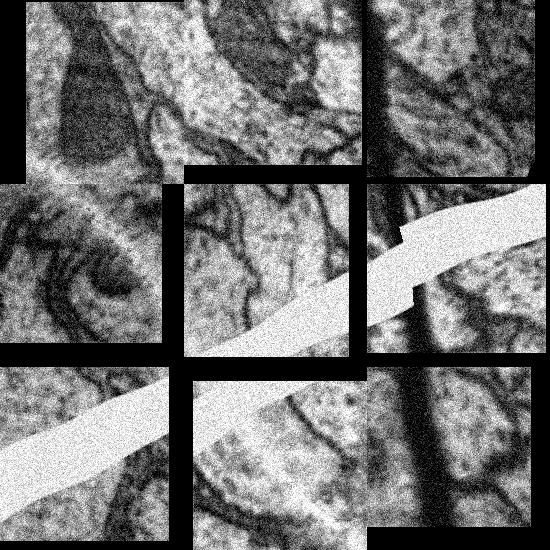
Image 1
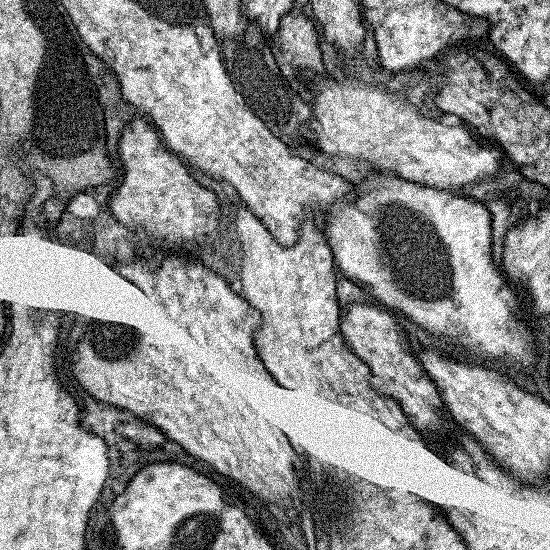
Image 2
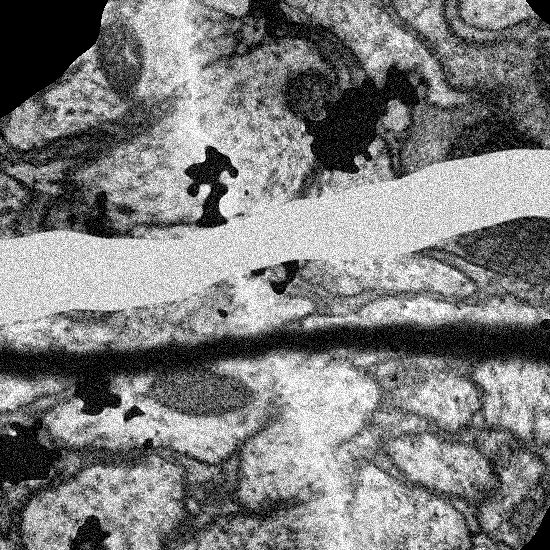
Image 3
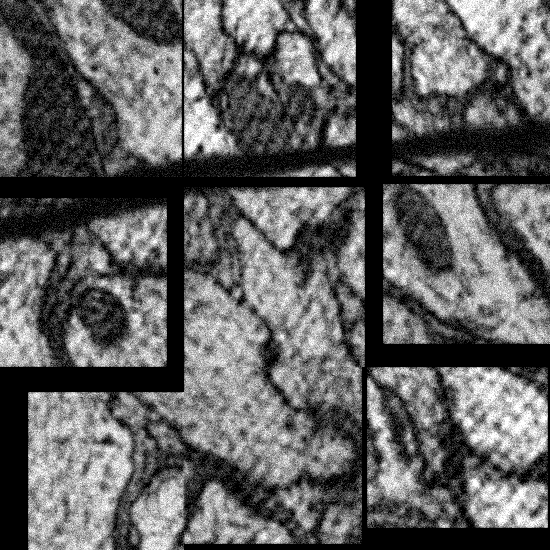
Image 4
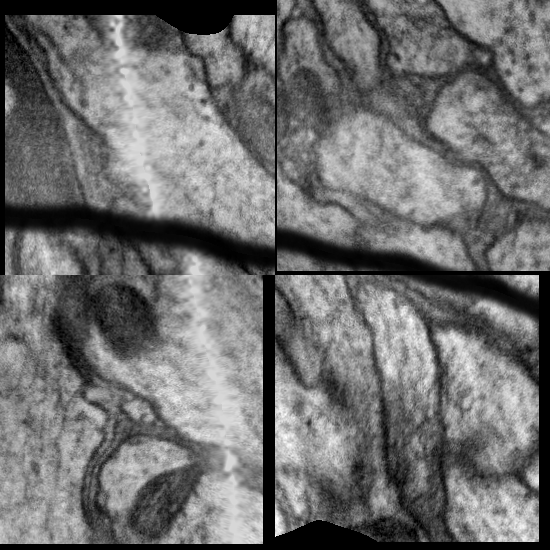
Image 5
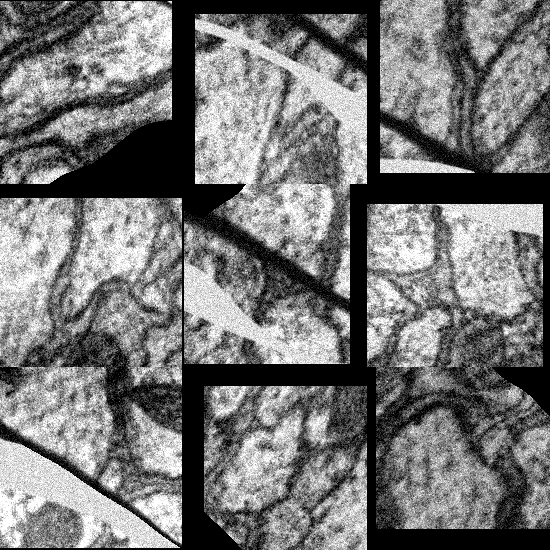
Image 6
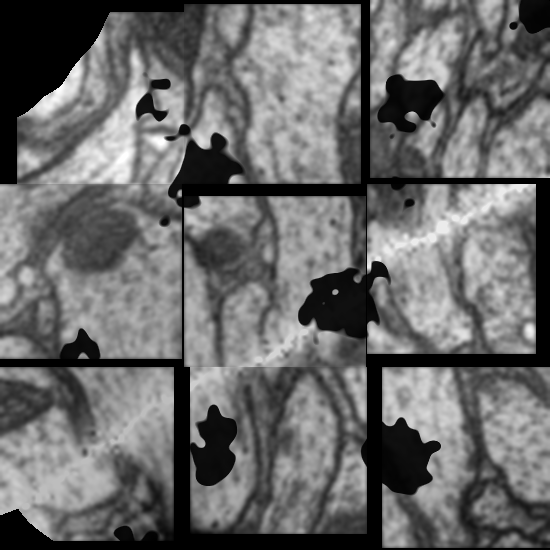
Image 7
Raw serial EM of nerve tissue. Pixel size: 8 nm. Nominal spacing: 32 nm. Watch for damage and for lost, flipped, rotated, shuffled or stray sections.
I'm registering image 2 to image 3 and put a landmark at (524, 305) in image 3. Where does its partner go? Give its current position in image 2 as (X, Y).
(123, 84)

